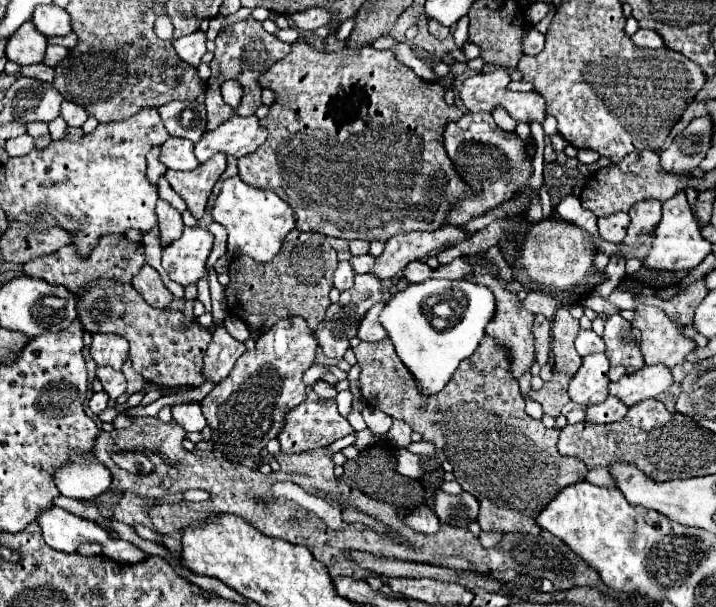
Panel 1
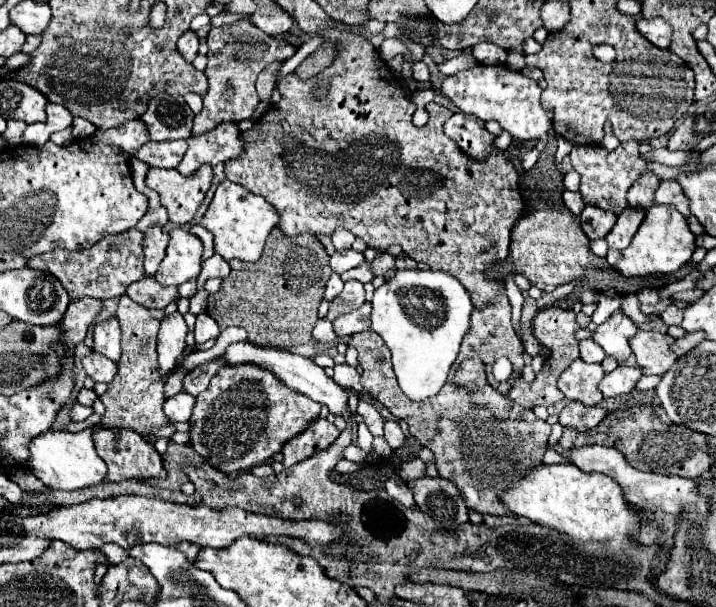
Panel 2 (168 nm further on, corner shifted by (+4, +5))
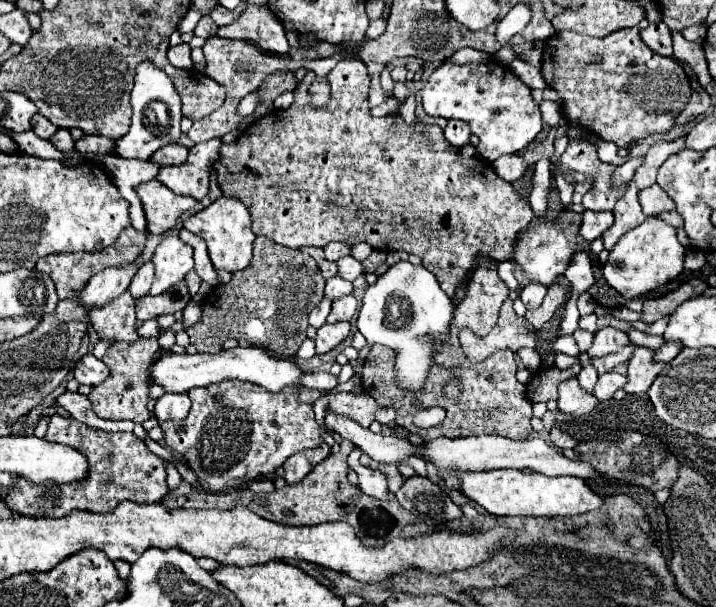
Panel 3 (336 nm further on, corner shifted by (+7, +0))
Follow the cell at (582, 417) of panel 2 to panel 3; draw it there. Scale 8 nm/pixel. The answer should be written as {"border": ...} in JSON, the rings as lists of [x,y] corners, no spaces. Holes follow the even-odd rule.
{"border":[[[553,428],[553,430],[549,432],[549,440],[551,440],[551,444],[553,444],[553,446],[557,446],[557,448],[561,448],[561,450],[577,446],[577,440],[573,440],[569,434],[561,432],[559,428]]]}

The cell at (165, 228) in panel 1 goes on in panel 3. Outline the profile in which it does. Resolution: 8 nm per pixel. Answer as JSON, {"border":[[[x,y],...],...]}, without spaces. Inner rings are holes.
{"border":[[[145,262],[139,268],[139,272],[133,276],[133,280],[131,280],[127,290],[129,290],[129,294],[133,298],[143,298],[149,292],[151,282],[153,282],[153,262]]]}

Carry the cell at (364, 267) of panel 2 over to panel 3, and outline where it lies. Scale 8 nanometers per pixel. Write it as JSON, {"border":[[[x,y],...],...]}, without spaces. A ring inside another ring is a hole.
{"border":[[[333,276],[325,282],[325,298],[329,298],[329,300],[339,300],[351,292],[353,292],[353,284],[339,276]]]}

